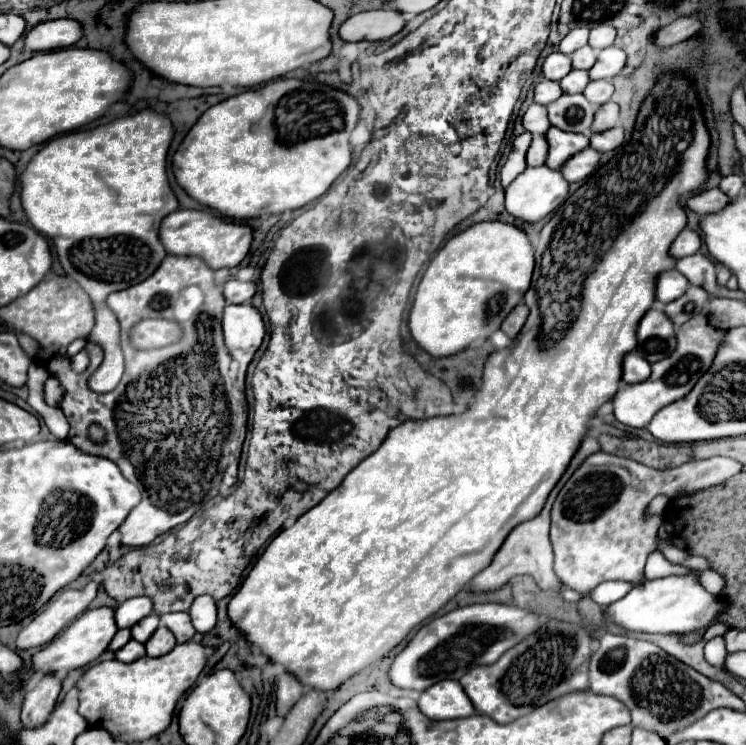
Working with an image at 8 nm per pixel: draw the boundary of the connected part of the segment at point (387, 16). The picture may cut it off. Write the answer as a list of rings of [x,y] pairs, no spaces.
[[[380,8],[380,10],[354,14],[352,18],[340,24],[338,34],[344,42],[360,42],[360,40],[376,42],[398,34],[402,26],[404,26],[404,20],[398,10]]]

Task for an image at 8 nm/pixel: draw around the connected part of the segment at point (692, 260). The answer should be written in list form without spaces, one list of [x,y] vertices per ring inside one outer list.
[[[692,254],[686,258],[680,258],[676,262],[676,268],[688,278],[692,286],[702,286],[712,296],[730,296],[730,292],[716,284],[716,272],[714,262],[704,254]]]

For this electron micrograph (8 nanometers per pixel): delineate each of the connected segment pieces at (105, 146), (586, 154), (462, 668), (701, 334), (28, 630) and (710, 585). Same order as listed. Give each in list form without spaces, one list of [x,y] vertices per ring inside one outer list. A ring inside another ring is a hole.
[[[144,108],[96,128],[82,128],[52,138],[20,176],[22,206],[28,220],[56,244],[58,260],[66,274],[70,278],[86,278],[82,288],[88,288],[86,294],[96,312],[96,326],[88,342],[100,344],[104,350],[104,362],[90,376],[88,384],[100,394],[114,390],[124,373],[120,324],[106,306],[106,298],[116,290],[144,282],[166,258],[158,228],[162,218],[180,206],[166,172],[172,136],[170,118]]]
[[[586,148],[580,154],[572,156],[564,166],[562,166],[562,174],[568,182],[580,182],[584,178],[588,178],[600,160],[600,152],[596,152],[594,148]]]
[[[472,604],[466,608],[456,608],[440,618],[434,618],[430,624],[418,630],[404,652],[394,658],[388,670],[388,678],[398,688],[418,692],[446,678],[460,680],[474,666],[494,664],[508,648],[516,646],[528,634],[538,630],[540,624],[542,620],[538,618],[538,614],[516,606]]]
[[[698,314],[694,318],[690,318],[690,322],[682,324],[680,330],[676,332],[676,350],[674,354],[670,354],[670,358],[664,358],[662,362],[652,364],[652,374],[646,382],[638,382],[638,384],[626,384],[624,388],[620,388],[614,398],[612,398],[612,406],[614,406],[614,418],[626,426],[632,428],[646,428],[648,422],[652,420],[652,416],[666,404],[676,402],[678,398],[684,398],[694,384],[698,382],[698,378],[710,368],[720,338],[722,338],[722,330],[716,330],[708,324],[708,320],[704,318],[706,314]]]
[[[88,582],[82,590],[64,588],[60,590],[46,608],[18,634],[18,648],[40,648],[48,644],[60,630],[74,622],[80,614],[86,612],[90,602],[98,594],[98,582]]]
[[[711,569],[698,571],[698,580],[707,591],[715,596],[719,596],[725,586],[724,579]]]

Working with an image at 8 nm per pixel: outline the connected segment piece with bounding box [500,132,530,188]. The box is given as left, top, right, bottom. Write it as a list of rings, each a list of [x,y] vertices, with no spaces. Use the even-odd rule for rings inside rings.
[[[524,132],[520,134],[516,140],[514,140],[514,146],[512,146],[512,152],[500,172],[500,182],[502,182],[502,188],[508,188],[508,184],[518,176],[522,174],[528,166],[526,166],[526,150],[530,146],[530,134]]]

